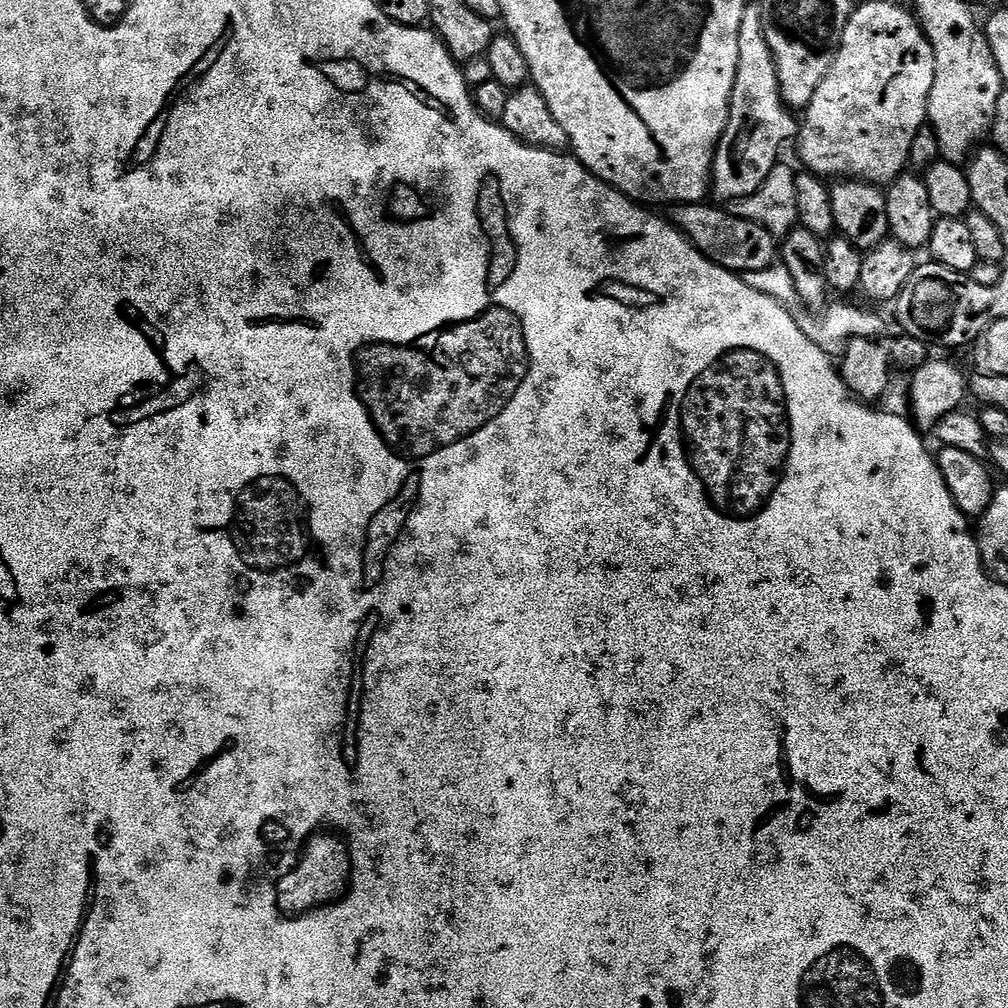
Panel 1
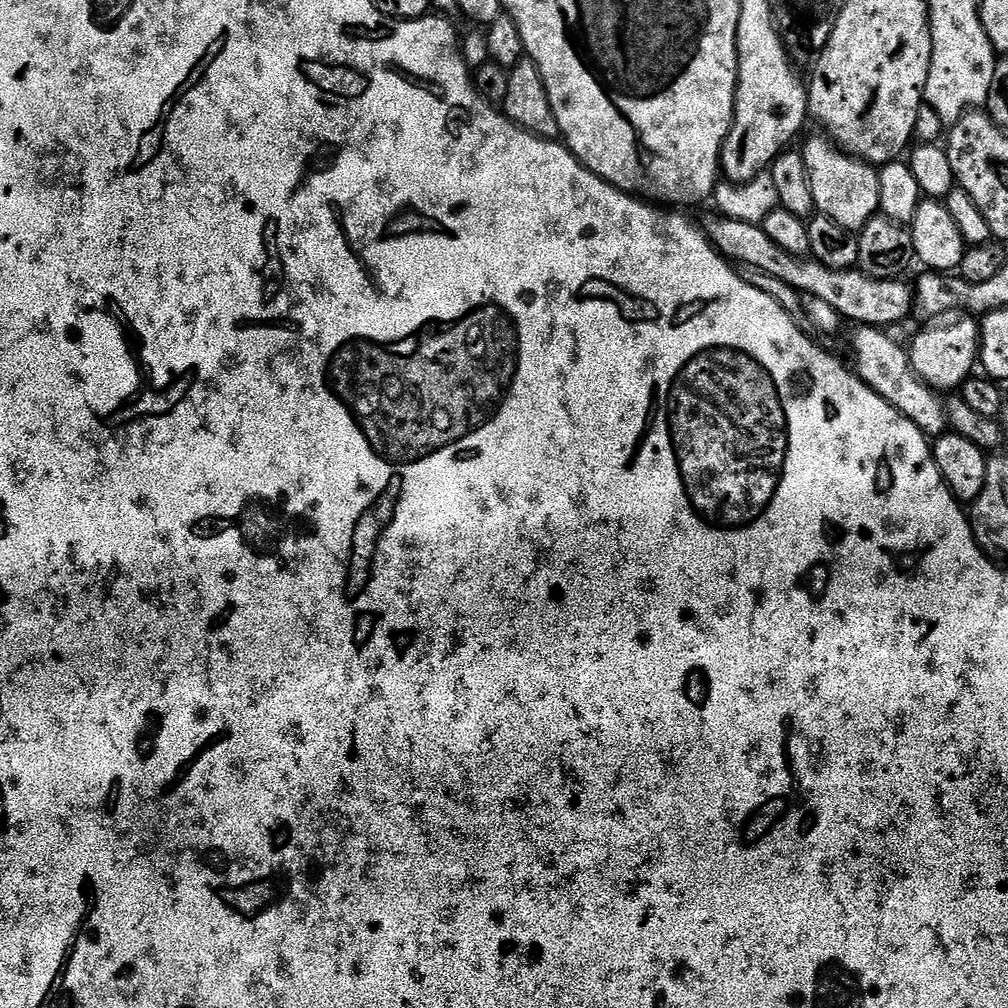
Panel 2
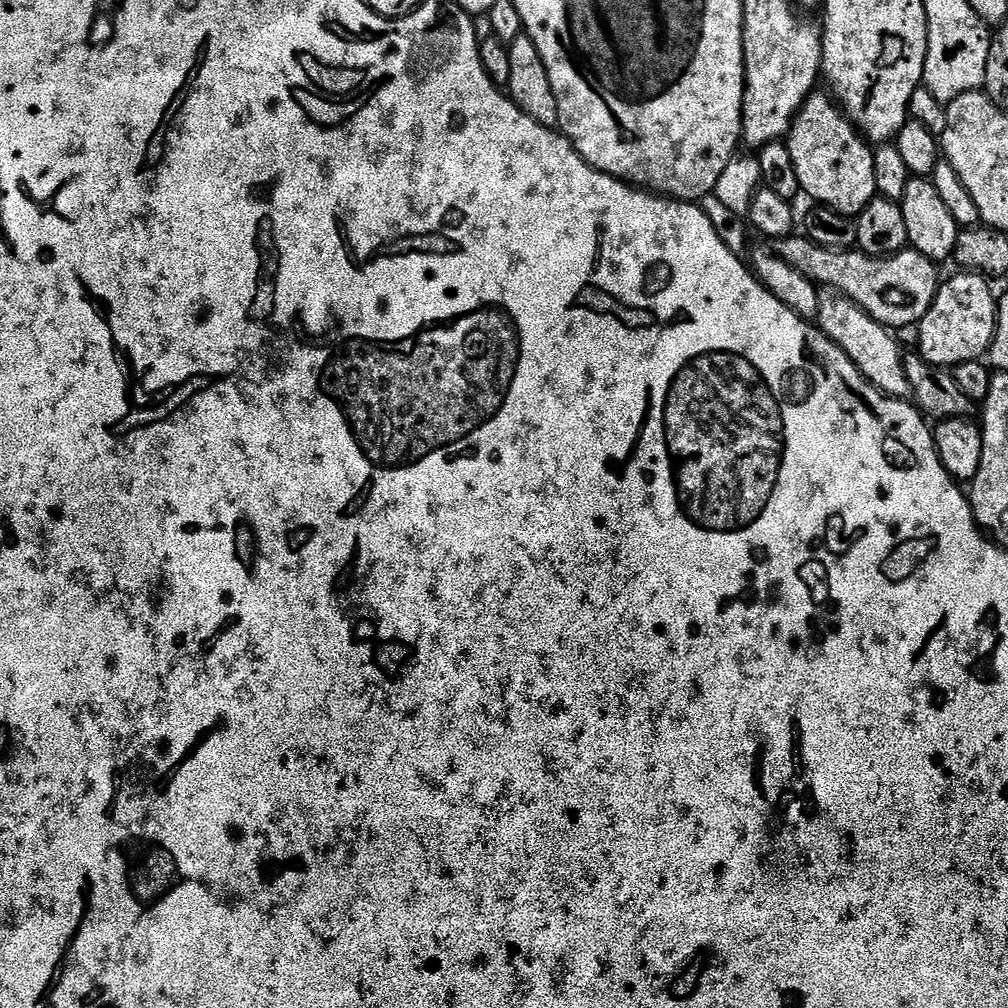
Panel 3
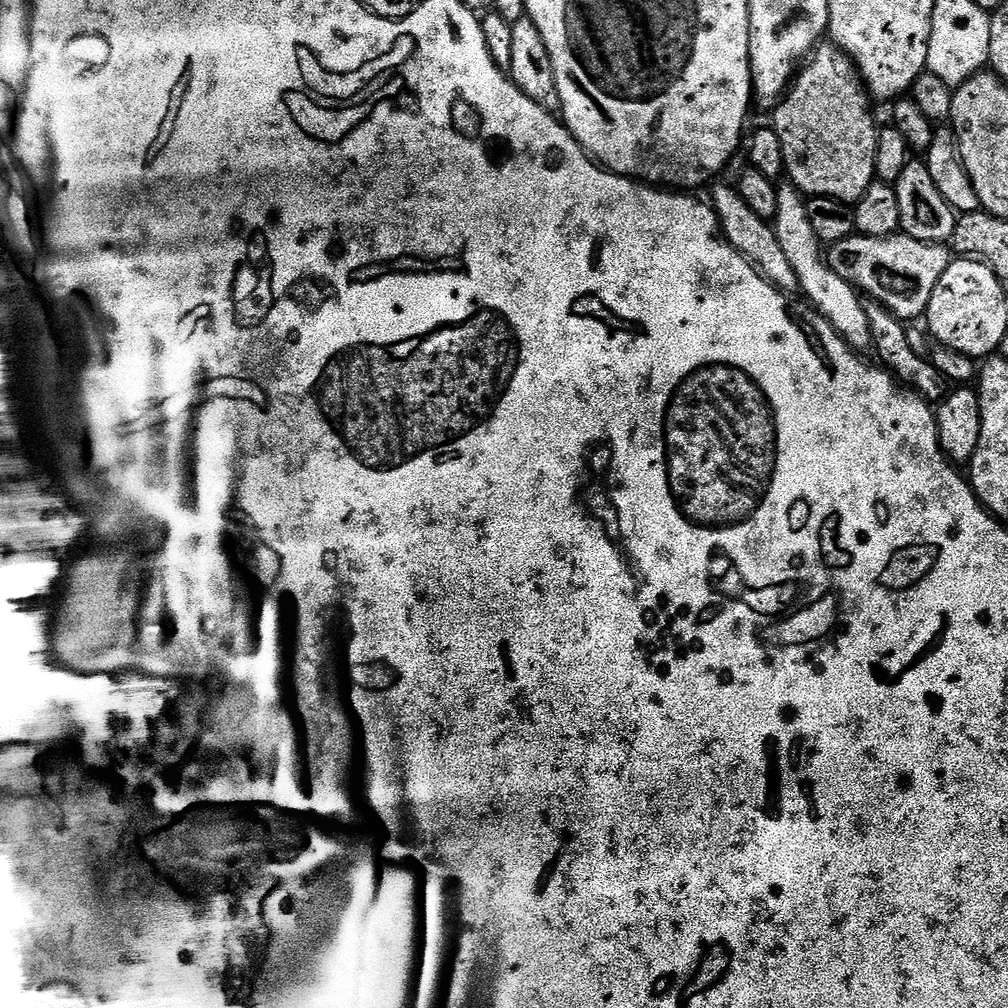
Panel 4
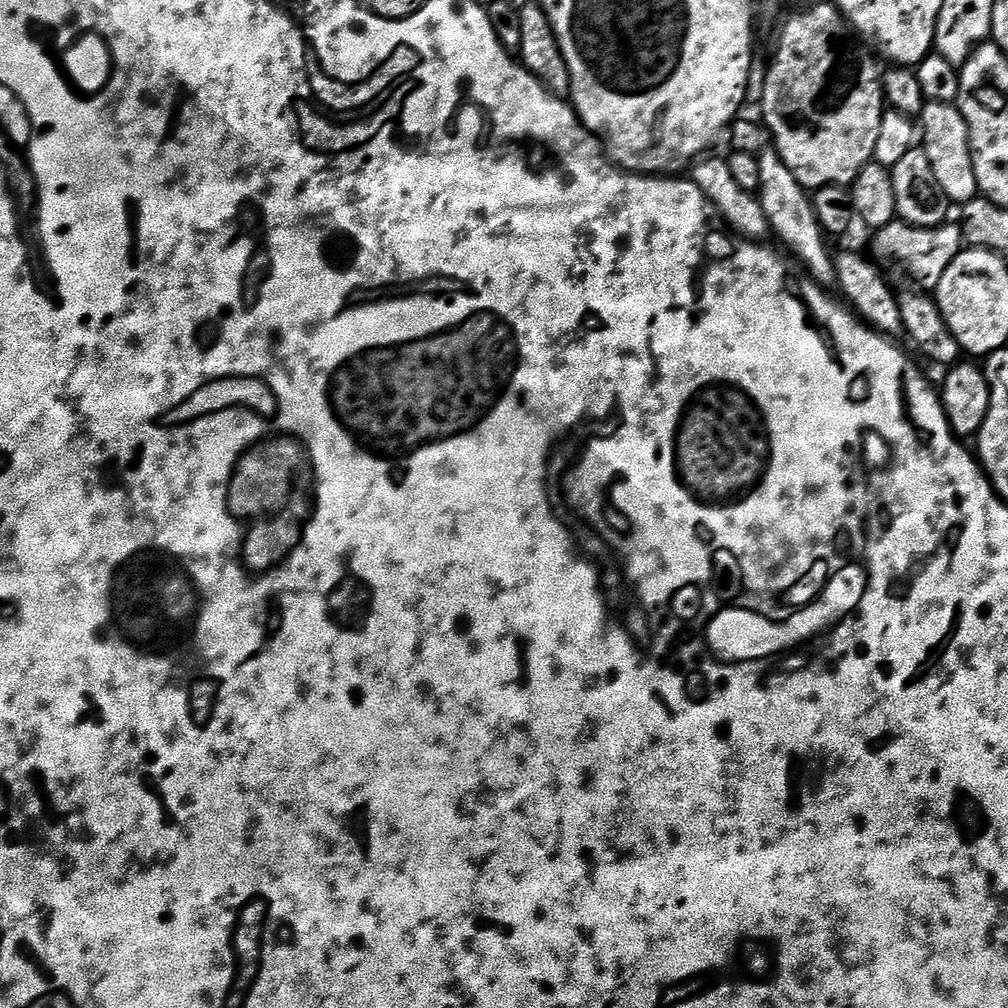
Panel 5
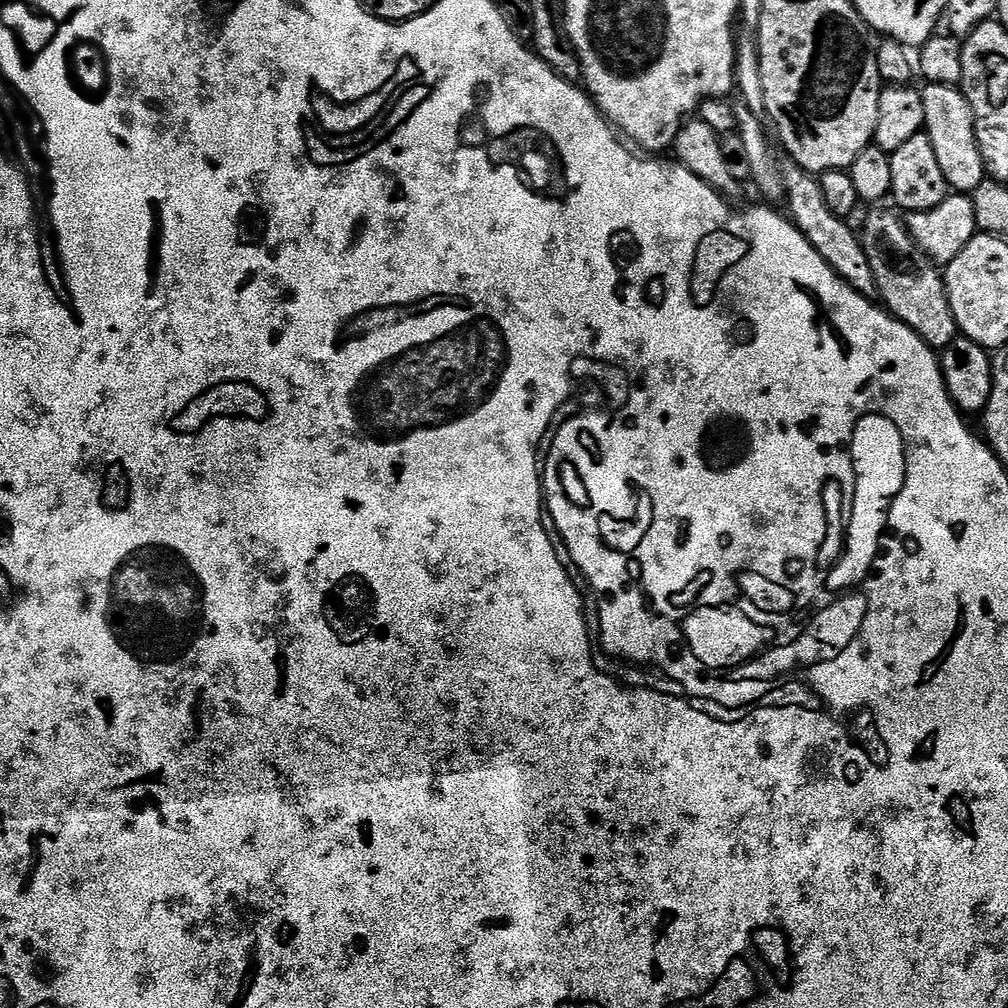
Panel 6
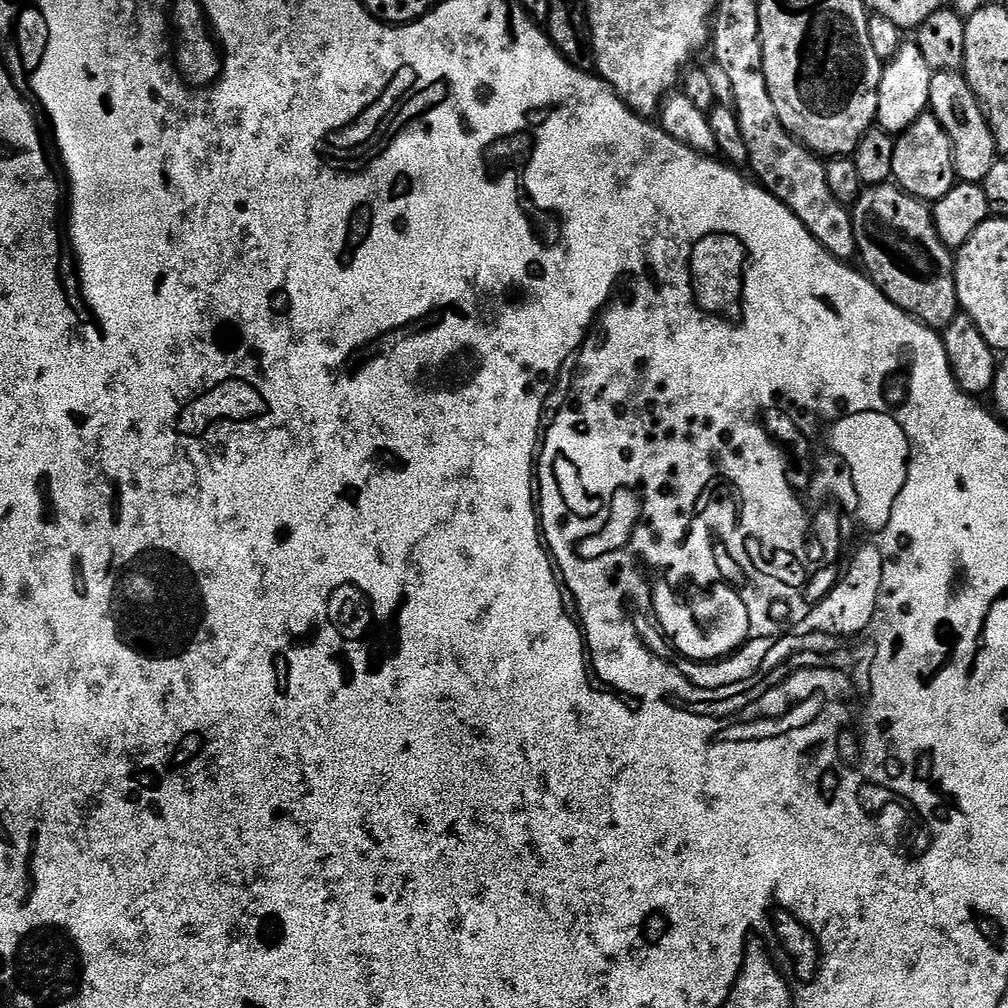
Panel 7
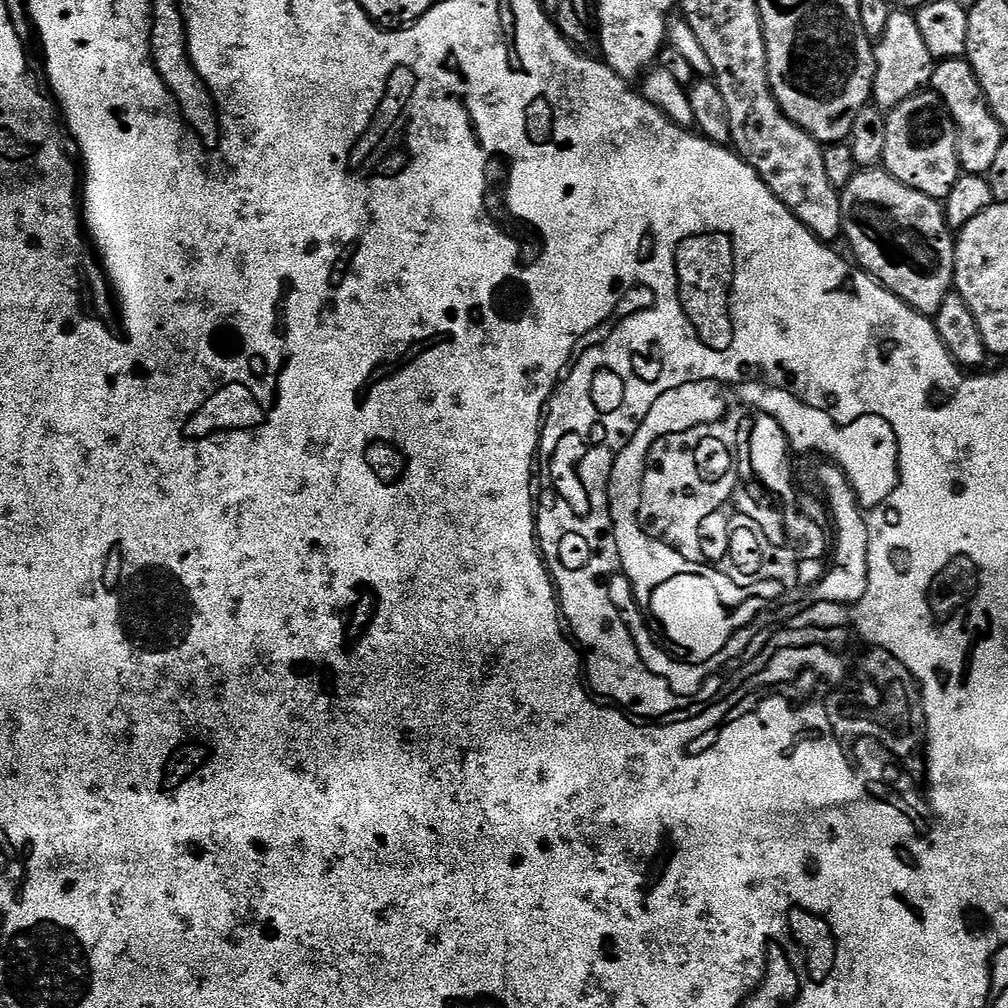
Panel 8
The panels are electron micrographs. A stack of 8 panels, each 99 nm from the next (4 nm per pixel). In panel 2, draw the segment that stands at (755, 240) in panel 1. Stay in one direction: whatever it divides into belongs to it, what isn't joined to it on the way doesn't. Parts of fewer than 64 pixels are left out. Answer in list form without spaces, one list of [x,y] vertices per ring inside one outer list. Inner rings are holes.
[[[713,214],[702,224],[702,231],[725,260],[737,265],[744,264],[745,269],[756,268],[762,274],[778,278],[786,282],[793,293],[805,292],[805,297],[827,302],[845,321],[853,320],[853,325],[888,330],[891,324],[900,324],[908,315],[913,315],[914,288],[911,283],[904,284],[903,279],[879,280],[870,278],[856,268],[834,270],[815,258],[795,256],[782,250],[782,246],[778,246],[778,242],[774,242],[774,238],[770,238],[760,224],[735,220],[729,216]]]

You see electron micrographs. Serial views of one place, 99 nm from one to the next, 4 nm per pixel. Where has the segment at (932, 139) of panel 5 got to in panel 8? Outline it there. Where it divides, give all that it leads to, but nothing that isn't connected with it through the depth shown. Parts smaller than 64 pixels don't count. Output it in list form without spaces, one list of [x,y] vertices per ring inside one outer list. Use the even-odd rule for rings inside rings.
[[[967,59],[942,60],[933,67],[931,91],[937,92],[947,106],[952,121],[956,123],[956,135],[960,138],[958,154],[960,167],[967,175],[983,176],[990,170],[995,156],[1006,138],[1006,130],[994,118],[984,100],[984,92]]]

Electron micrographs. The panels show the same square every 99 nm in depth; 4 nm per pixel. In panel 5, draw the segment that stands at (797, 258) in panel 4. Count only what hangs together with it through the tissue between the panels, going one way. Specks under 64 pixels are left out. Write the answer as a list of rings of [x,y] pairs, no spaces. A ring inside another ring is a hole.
[[[766,148],[759,153],[758,195],[766,213],[771,233],[780,238],[781,242],[802,262],[807,275],[811,276],[820,287],[833,287],[836,281],[836,264],[833,253],[826,246],[826,236],[814,214],[811,197],[794,174],[777,155],[775,149]]]

